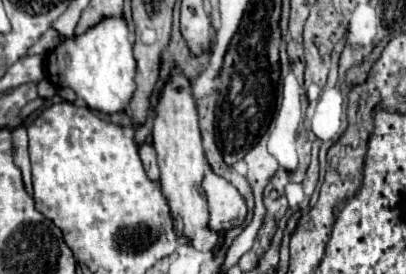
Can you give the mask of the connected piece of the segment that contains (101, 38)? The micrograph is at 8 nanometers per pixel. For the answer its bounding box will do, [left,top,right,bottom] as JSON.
[46,18,136,114]

